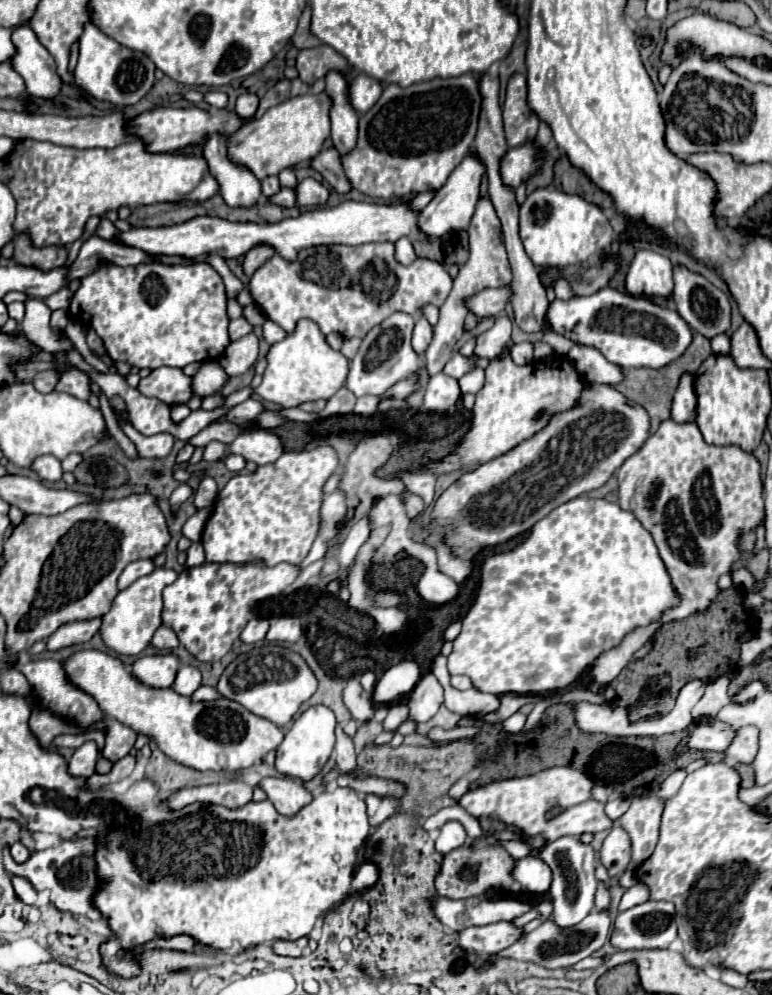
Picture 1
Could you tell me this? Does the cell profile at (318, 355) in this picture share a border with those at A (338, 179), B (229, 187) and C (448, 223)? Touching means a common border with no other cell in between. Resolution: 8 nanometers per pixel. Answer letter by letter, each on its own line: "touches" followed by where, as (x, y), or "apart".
A: apart
B: apart
C: apart

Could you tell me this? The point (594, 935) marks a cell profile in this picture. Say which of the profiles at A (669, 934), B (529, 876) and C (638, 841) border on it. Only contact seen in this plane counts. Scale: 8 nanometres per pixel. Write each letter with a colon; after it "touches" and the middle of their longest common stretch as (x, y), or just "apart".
A: touches (609, 932)
B: apart
C: apart

